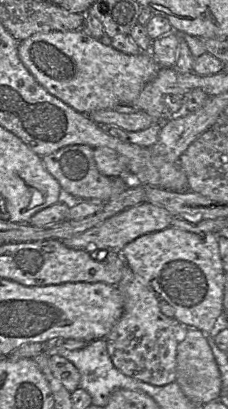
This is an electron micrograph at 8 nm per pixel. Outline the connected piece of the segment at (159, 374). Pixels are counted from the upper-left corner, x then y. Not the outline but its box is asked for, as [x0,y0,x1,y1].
[104,265,184,386]

